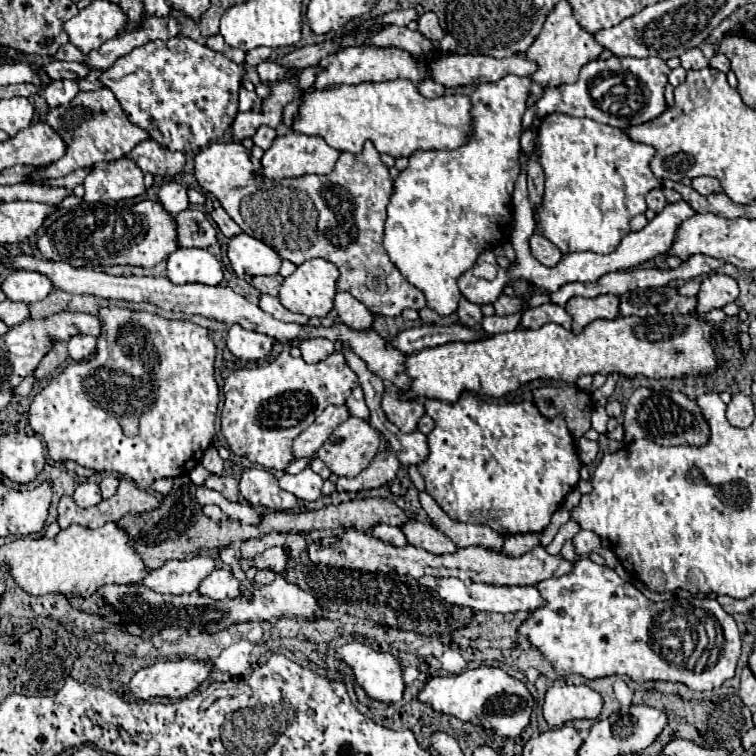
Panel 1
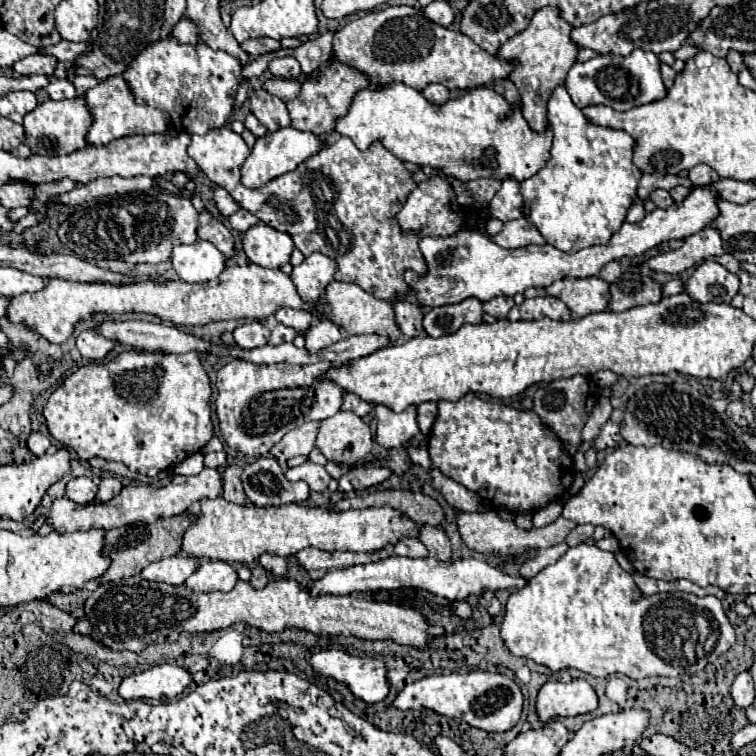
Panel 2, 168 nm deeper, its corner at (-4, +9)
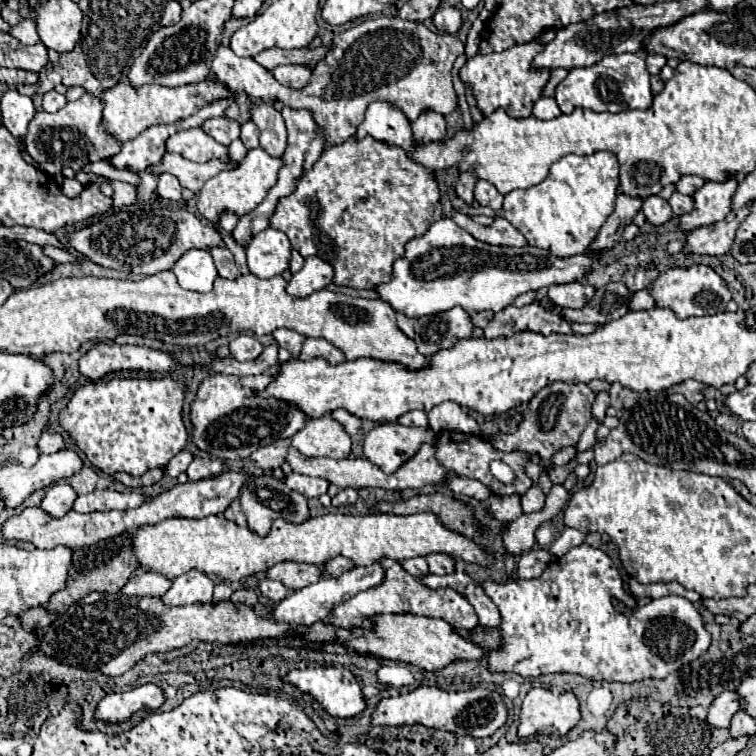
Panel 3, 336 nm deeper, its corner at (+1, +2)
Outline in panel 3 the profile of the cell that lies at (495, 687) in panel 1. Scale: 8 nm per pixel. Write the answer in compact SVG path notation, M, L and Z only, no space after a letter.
M419 686L407 694L383 698L371 716L373 726L423 724L427 728L439 728L439 730L447 730L463 736L475 736L475 738L485 738L495 734L505 724L505 720L507 720L507 708L503 704L501 694L487 690L483 686L463 690L463 692L445 692L435 686Z

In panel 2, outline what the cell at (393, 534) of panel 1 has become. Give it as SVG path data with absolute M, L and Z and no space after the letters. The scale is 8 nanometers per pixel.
M418 537L398 539L398 543L394 545L394 553L404 555L404 557L428 557L428 551L422 545L422 541L418 541Z

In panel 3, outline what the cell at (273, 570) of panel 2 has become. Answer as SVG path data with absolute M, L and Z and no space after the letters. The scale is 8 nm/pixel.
M259 580L259 590L271 602L281 602L289 594L289 590L283 584L277 584L277 580Z

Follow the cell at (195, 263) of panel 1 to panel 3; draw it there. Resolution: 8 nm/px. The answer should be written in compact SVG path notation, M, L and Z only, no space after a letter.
M207 250L185 252L171 270L179 280L179 286L191 292L209 292L217 278L213 258Z

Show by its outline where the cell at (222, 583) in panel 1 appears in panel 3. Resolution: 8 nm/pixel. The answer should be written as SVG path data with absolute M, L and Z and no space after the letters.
M189 570L177 576L171 582L171 588L161 596L167 606L185 606L185 604L209 604L213 598L213 582L209 576L197 570Z

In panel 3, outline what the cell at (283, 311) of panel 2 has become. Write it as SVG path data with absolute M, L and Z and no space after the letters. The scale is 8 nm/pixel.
M279 328L277 332L273 332L273 336L275 336L275 340L277 340L277 344L279 344L281 348L285 348L285 350L291 352L293 358L299 356L305 336L301 336L299 332L293 332L293 330L289 330L289 328Z

